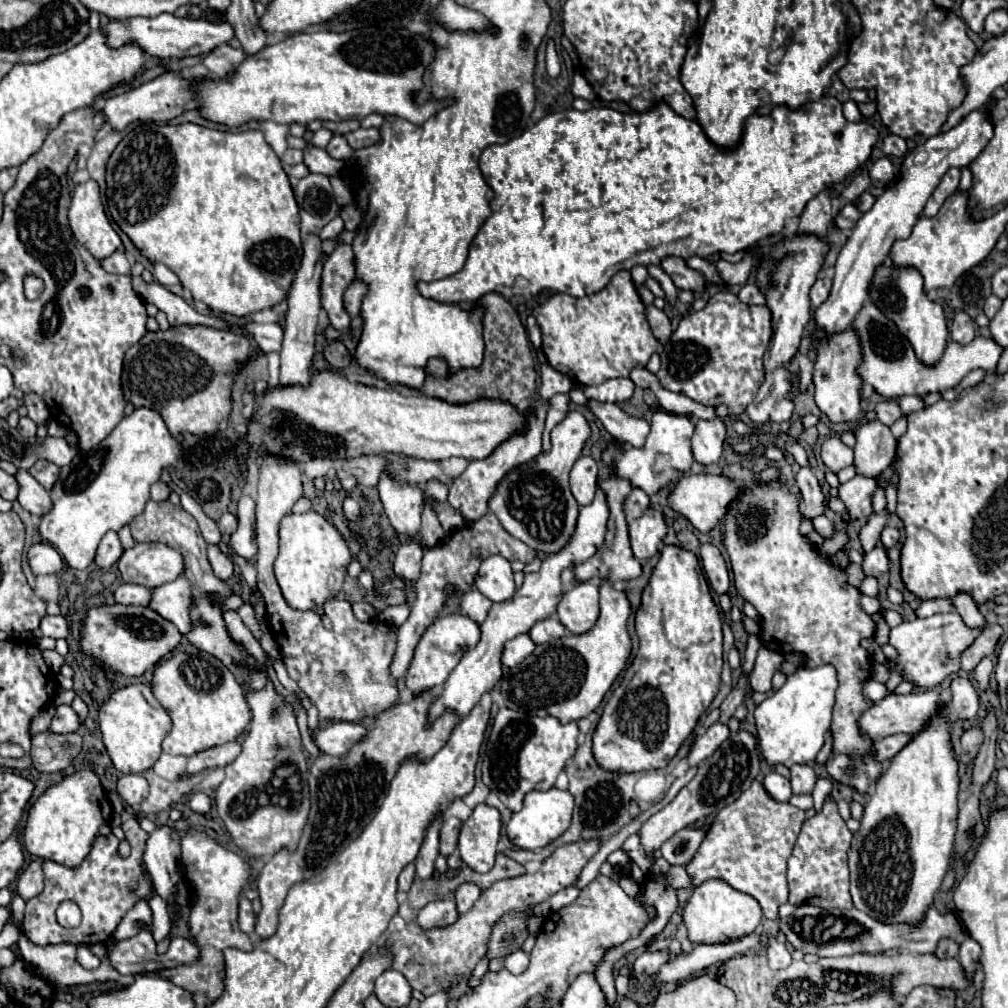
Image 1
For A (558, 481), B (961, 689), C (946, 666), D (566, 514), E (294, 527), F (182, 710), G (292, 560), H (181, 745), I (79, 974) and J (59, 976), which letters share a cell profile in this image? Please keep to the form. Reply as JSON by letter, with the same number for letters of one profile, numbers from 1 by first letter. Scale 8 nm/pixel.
{"A":1,"B":2,"C":3,"D":1,"E":4,"F":5,"G":4,"H":5,"I":6,"J":6}

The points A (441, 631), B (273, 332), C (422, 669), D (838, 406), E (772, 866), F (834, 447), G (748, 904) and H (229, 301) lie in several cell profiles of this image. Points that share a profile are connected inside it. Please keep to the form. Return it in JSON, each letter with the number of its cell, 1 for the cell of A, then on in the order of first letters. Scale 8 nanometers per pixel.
{"A":1,"B":2,"C":1,"D":3,"E":4,"F":5,"G":6,"H":7}

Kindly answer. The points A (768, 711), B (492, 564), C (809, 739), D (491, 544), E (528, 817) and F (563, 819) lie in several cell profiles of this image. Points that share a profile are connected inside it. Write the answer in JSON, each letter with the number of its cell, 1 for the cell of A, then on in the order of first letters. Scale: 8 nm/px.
{"A":1,"B":2,"C":1,"D":3,"E":4,"F":4}

